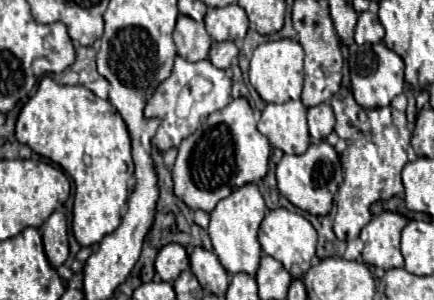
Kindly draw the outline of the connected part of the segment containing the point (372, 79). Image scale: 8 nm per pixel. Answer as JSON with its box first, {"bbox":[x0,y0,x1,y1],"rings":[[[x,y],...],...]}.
{"bbox":[350,42,404,108],"rings":[[[382,42],[372,46],[358,46],[352,58],[350,76],[352,76],[352,94],[362,108],[388,106],[404,90],[404,62]]]}

